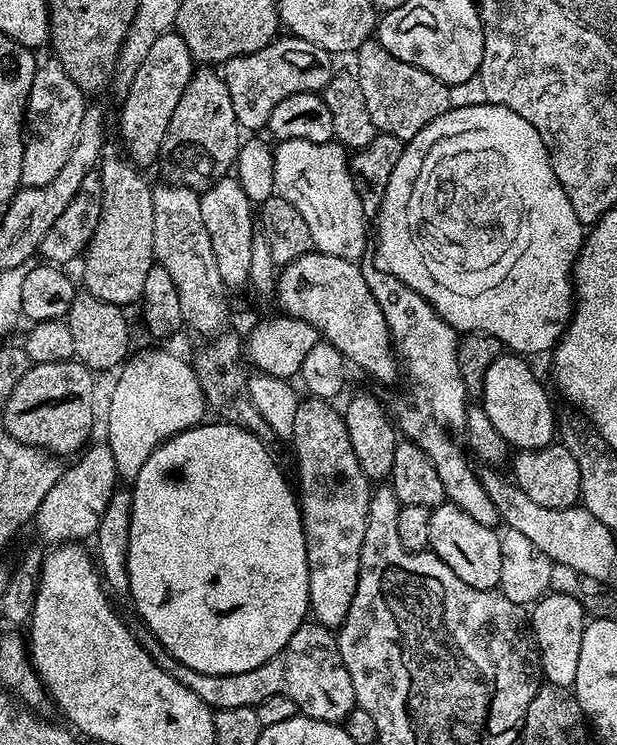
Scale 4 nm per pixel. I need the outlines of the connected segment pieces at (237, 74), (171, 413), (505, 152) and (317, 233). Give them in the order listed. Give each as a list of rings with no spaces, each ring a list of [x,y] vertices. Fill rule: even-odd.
[[[291,34],[277,35],[258,50],[225,60],[222,75],[229,88],[234,113],[241,129],[263,129],[270,118],[270,110],[274,110],[274,106],[278,106],[278,102],[282,102],[282,98],[288,98],[290,94],[323,93],[324,87],[334,74],[332,60],[333,53],[327,52],[322,46]]]
[[[162,350],[144,352],[133,358],[117,377],[110,412],[106,416],[106,443],[114,456],[117,477],[128,484],[136,482],[146,459],[161,441],[171,440],[187,428],[197,427],[206,413],[204,391],[195,367],[189,361],[187,364],[182,357]]]
[[[489,102],[476,106],[449,107],[434,122],[413,136],[404,145],[404,153],[398,159],[394,172],[380,200],[380,213],[376,216],[376,256],[385,272],[394,274],[410,290],[422,294],[430,302],[430,306],[457,333],[485,332],[500,340],[501,345],[508,344],[513,353],[544,352],[556,347],[557,340],[564,334],[565,327],[572,318],[574,307],[574,269],[580,248],[584,245],[585,225],[581,224],[578,214],[574,214],[574,206],[570,206],[570,198],[564,187],[554,174],[552,159],[548,157],[548,148],[542,142],[538,130],[522,118],[514,110],[510,110],[502,102]]]
[[[279,141],[272,158],[272,182],[275,191],[291,197],[311,221],[310,234],[315,251],[347,260],[361,259],[364,252],[364,204],[356,193],[357,181],[344,144]]]

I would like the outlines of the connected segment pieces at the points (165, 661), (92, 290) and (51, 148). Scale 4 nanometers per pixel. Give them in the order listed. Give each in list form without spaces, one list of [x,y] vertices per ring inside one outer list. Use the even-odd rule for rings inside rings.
[[[306,622],[301,628],[294,630],[290,642],[286,642],[286,646],[282,646],[282,650],[278,654],[274,654],[274,658],[270,658],[262,666],[258,666],[254,670],[246,670],[242,674],[211,676],[205,672],[195,672],[168,654],[161,655],[158,663],[164,671],[171,672],[172,677],[178,682],[182,682],[182,686],[194,690],[194,694],[198,694],[198,698],[202,698],[202,702],[206,702],[208,707],[213,710],[233,708],[234,706],[255,706],[271,696],[285,696],[290,698],[290,702],[296,704],[297,709],[303,715],[334,724],[347,721],[348,715],[353,708],[357,707],[354,686],[350,682],[350,674],[340,657],[340,645],[337,637],[334,635],[333,629],[323,628],[321,624],[315,622]]]
[[[105,155],[99,161],[98,171],[104,205],[92,240],[83,253],[84,284],[90,295],[106,304],[132,304],[141,299],[146,286],[146,274],[154,263],[154,206],[153,185],[144,181],[139,167],[120,156]]]
[[[55,58],[41,59],[36,65],[34,82],[30,86],[26,109],[26,135],[22,154],[20,183],[25,188],[41,188],[46,182],[54,182],[66,166],[78,134],[82,130],[82,118],[86,111],[86,94],[66,74],[62,62]]]

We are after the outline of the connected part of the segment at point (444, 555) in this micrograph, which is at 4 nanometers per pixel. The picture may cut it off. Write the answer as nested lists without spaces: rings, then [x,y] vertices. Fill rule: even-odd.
[[[445,502],[432,509],[430,518],[430,548],[462,582],[475,588],[492,590],[499,585],[502,574],[502,550],[500,549],[501,533],[496,528],[482,526],[482,522],[474,522],[466,510],[456,504]]]

